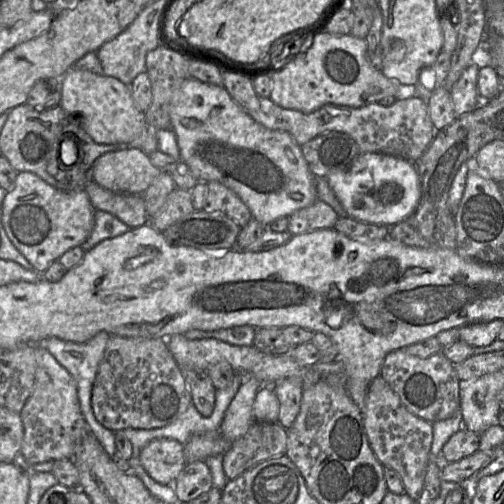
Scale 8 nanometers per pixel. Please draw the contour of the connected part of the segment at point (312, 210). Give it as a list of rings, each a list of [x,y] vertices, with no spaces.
[[[317,199],[312,205],[294,212],[288,218],[287,231],[296,236],[315,230],[332,229],[339,216],[326,202]]]

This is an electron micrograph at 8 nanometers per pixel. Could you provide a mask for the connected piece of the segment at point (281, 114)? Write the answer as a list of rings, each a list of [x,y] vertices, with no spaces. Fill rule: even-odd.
[[[413,96],[396,100],[389,107],[378,102],[360,108],[327,104],[314,112],[302,113],[282,108],[269,98],[259,97],[258,109],[248,110],[247,113],[268,129],[289,133],[300,147],[326,132],[338,131],[348,134],[355,141],[359,153],[381,153],[415,163],[427,150],[436,132],[426,102]]]

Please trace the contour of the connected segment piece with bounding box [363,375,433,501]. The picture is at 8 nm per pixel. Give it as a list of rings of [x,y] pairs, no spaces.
[[[380,375],[374,378],[368,388],[363,420],[369,444],[377,459],[383,466],[390,467],[399,474],[404,493],[414,501],[422,501],[421,494],[432,446],[432,423],[408,411]]]

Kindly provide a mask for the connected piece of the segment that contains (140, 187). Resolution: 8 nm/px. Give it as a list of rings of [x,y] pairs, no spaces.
[[[125,148],[96,159],[91,167],[91,178],[113,192],[143,194],[161,172],[152,165],[149,154],[138,148]]]

